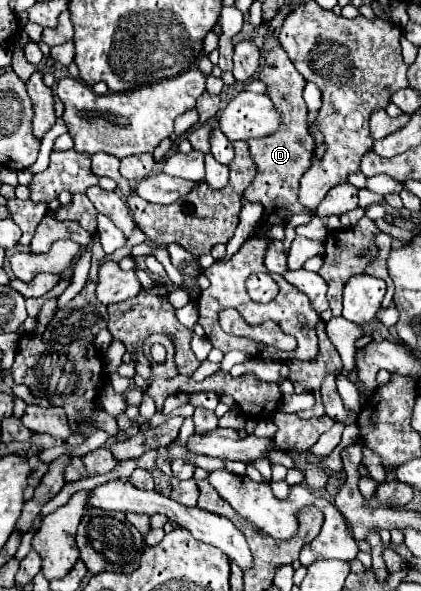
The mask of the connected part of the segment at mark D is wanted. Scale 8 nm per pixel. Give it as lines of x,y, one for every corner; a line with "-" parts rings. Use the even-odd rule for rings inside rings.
275,46
265,56
265,66
259,72
259,80
267,86
267,96
277,106
277,112
281,114
281,126
265,136
265,138
251,138
249,150
257,164
255,180
249,184
245,198
251,202
261,202
265,208
263,214
263,228
269,228
271,224
285,224
293,214
313,214
313,210
305,210
299,204
297,190
299,190
299,178
309,170
311,158
315,152
315,142
311,134
307,132
307,106
303,100
303,88
305,78
297,72
289,56
281,46

